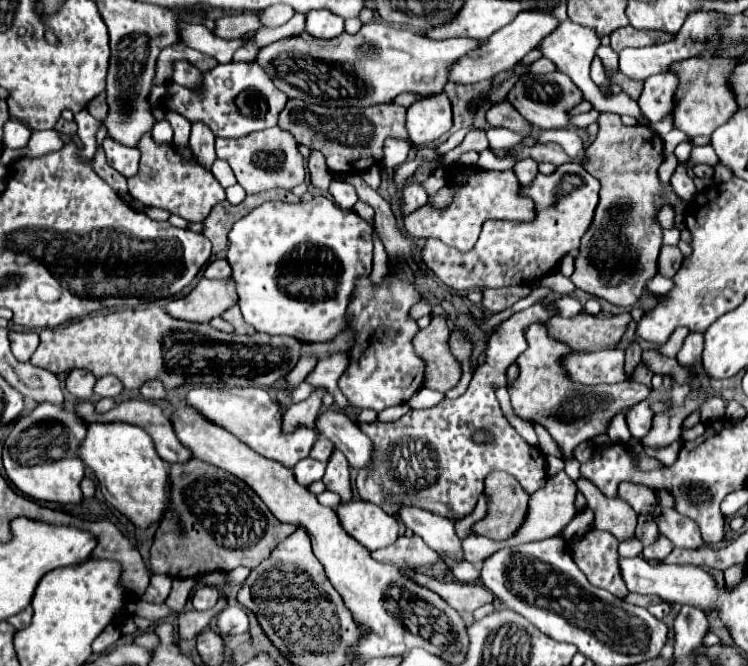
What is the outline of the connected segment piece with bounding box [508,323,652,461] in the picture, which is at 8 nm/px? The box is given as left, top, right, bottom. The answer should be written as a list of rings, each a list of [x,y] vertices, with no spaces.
[[[532,323],[530,327],[524,329],[524,337],[526,337],[526,351],[518,355],[516,359],[516,365],[518,365],[518,377],[508,385],[508,393],[510,393],[510,399],[512,399],[512,409],[514,409],[514,415],[520,415],[524,421],[530,421],[530,423],[540,423],[554,439],[556,443],[560,445],[560,449],[564,451],[564,461],[572,459],[574,457],[574,449],[582,443],[582,441],[590,441],[594,435],[598,433],[604,433],[610,425],[610,421],[630,409],[634,403],[640,403],[642,399],[646,399],[650,395],[650,387],[646,385],[580,385],[578,381],[574,381],[562,359],[570,353],[574,353],[574,349],[562,341],[556,341],[548,335],[548,329],[544,323]]]

